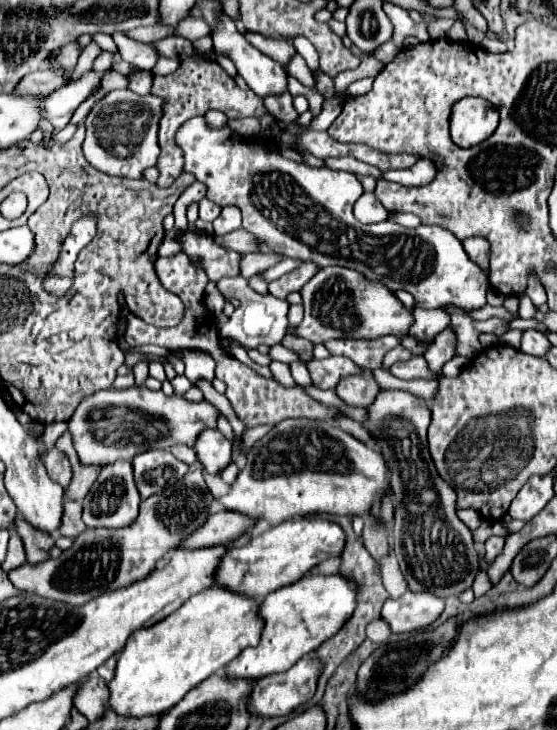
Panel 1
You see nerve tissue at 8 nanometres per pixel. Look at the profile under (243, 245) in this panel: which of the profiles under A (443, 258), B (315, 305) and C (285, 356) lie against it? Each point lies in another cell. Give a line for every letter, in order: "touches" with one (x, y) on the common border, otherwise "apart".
A: touches (250, 232)
B: apart
C: apart

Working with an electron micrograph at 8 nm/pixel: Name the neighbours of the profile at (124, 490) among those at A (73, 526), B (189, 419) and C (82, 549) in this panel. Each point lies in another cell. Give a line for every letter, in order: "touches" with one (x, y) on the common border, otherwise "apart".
A: touches (81, 515)
B: touches (116, 461)
C: touches (117, 527)

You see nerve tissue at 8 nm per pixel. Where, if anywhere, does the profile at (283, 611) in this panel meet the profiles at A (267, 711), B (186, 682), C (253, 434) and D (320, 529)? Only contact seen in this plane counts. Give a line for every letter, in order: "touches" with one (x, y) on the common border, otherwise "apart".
A: touches (285, 669)
B: touches (250, 646)
C: apart
D: touches (283, 585)

